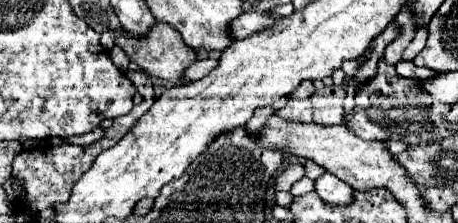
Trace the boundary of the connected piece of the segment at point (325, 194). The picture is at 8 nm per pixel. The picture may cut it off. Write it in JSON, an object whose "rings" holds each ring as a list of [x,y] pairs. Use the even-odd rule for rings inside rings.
{"rings":[[[324,173],[314,181],[314,189],[326,203],[332,205],[348,205],[352,201],[352,191],[354,191],[352,187],[346,187],[346,183],[340,183],[336,175],[328,173]]]}

